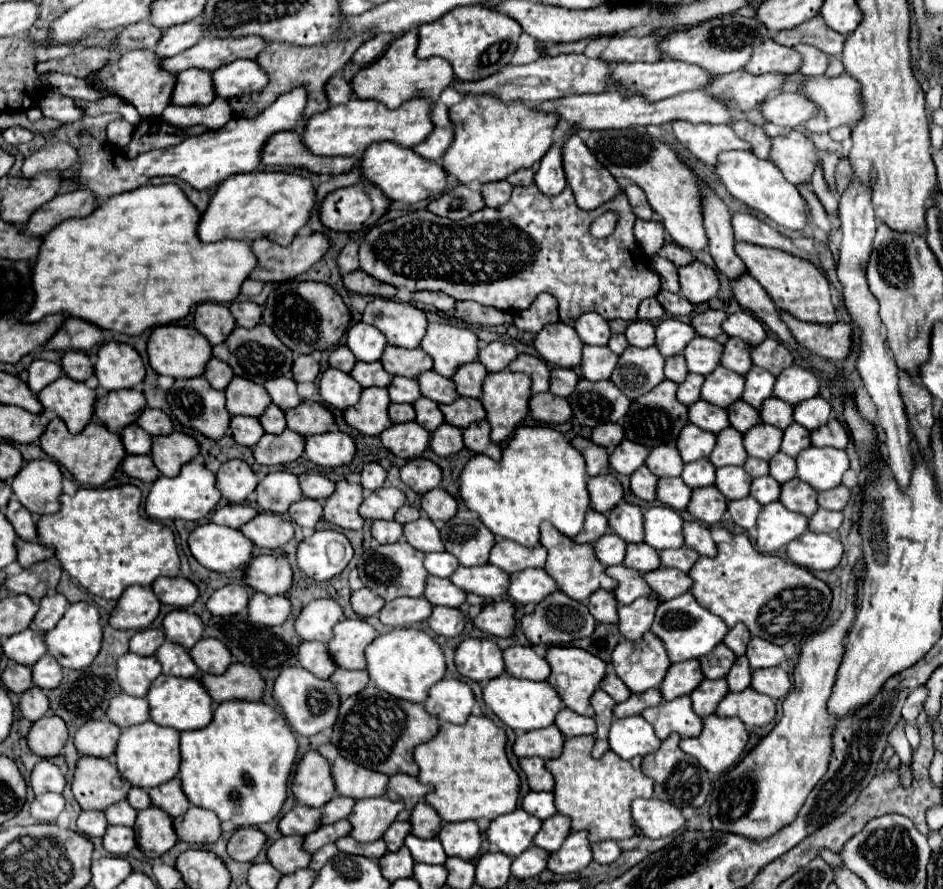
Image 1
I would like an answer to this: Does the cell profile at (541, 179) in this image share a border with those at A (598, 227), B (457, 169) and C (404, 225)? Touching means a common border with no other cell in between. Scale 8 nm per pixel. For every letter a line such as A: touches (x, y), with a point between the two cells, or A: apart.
A: apart
B: touches (543, 156)
C: touches (544, 193)

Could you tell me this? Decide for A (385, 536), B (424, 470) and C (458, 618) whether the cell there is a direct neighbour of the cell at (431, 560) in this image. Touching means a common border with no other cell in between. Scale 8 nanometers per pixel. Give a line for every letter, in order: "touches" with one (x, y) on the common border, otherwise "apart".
A: apart
B: apart
C: apart

